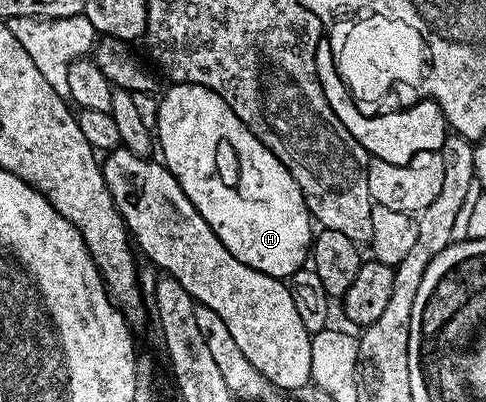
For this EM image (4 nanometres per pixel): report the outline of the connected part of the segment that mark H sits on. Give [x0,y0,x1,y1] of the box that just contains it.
[155,83,315,281]

